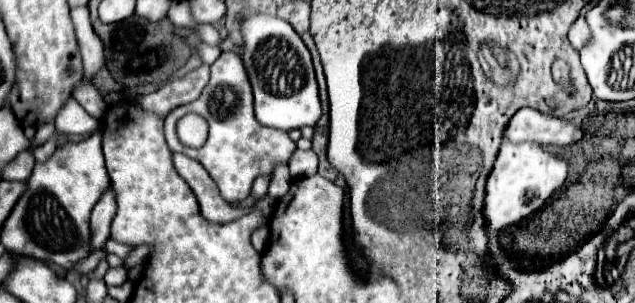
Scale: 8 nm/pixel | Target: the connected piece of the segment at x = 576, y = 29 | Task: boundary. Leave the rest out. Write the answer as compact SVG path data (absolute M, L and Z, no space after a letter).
M580 16L574 24L572 24L572 28L570 28L570 44L574 46L574 50L582 50L588 42L590 42L590 28L588 28L588 24L586 24L586 18L584 16Z

